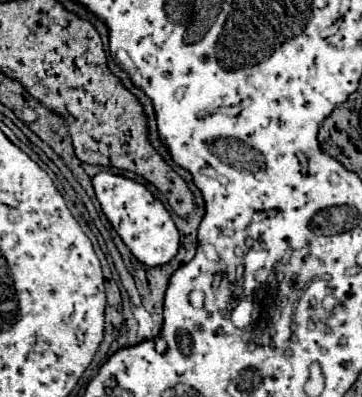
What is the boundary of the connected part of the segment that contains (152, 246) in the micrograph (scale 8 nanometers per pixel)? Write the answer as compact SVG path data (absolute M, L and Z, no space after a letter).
M103 171L93 177L93 189L105 217L141 263L145 263L147 267L157 267L169 263L175 257L179 249L180 234L175 223L171 223L171 215L167 213L167 209L163 205L157 205L155 199L149 199L153 195L149 195L145 187L127 177Z

